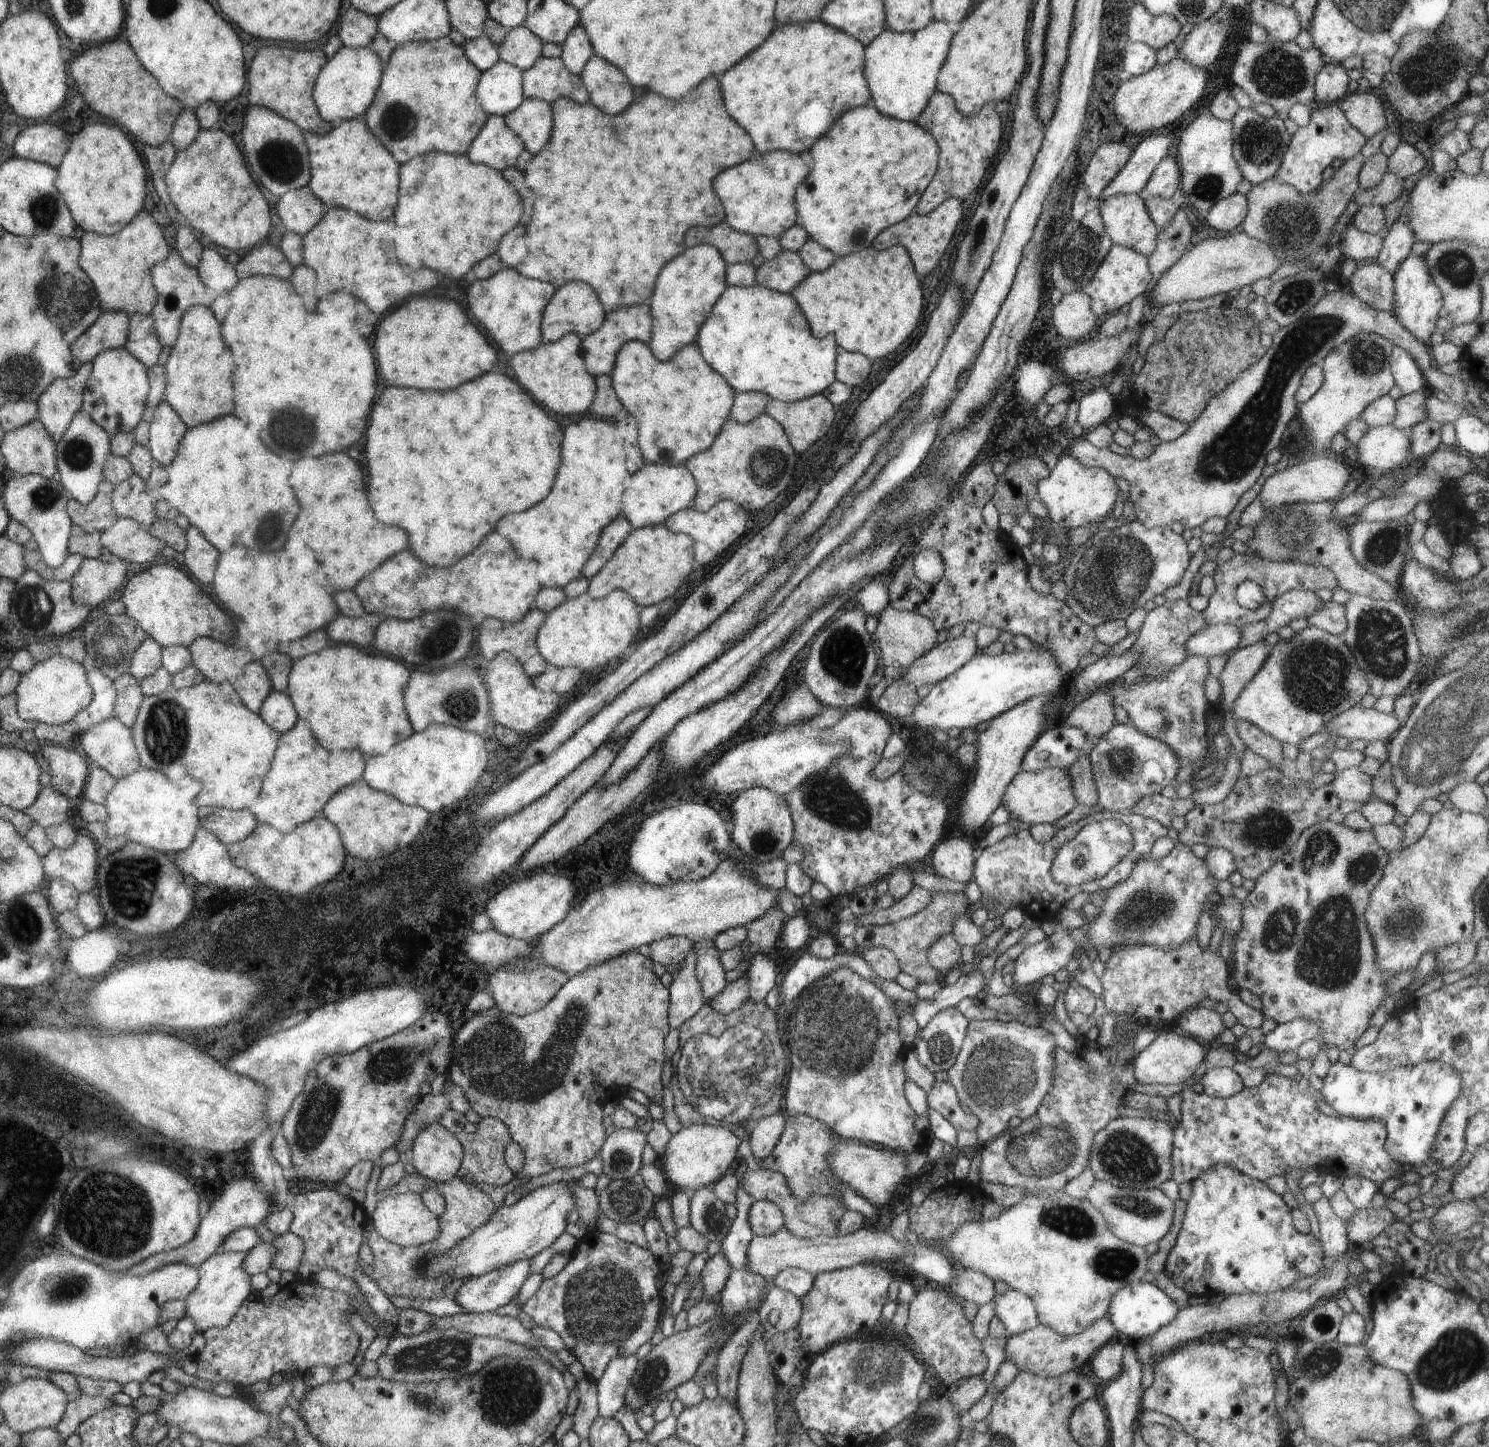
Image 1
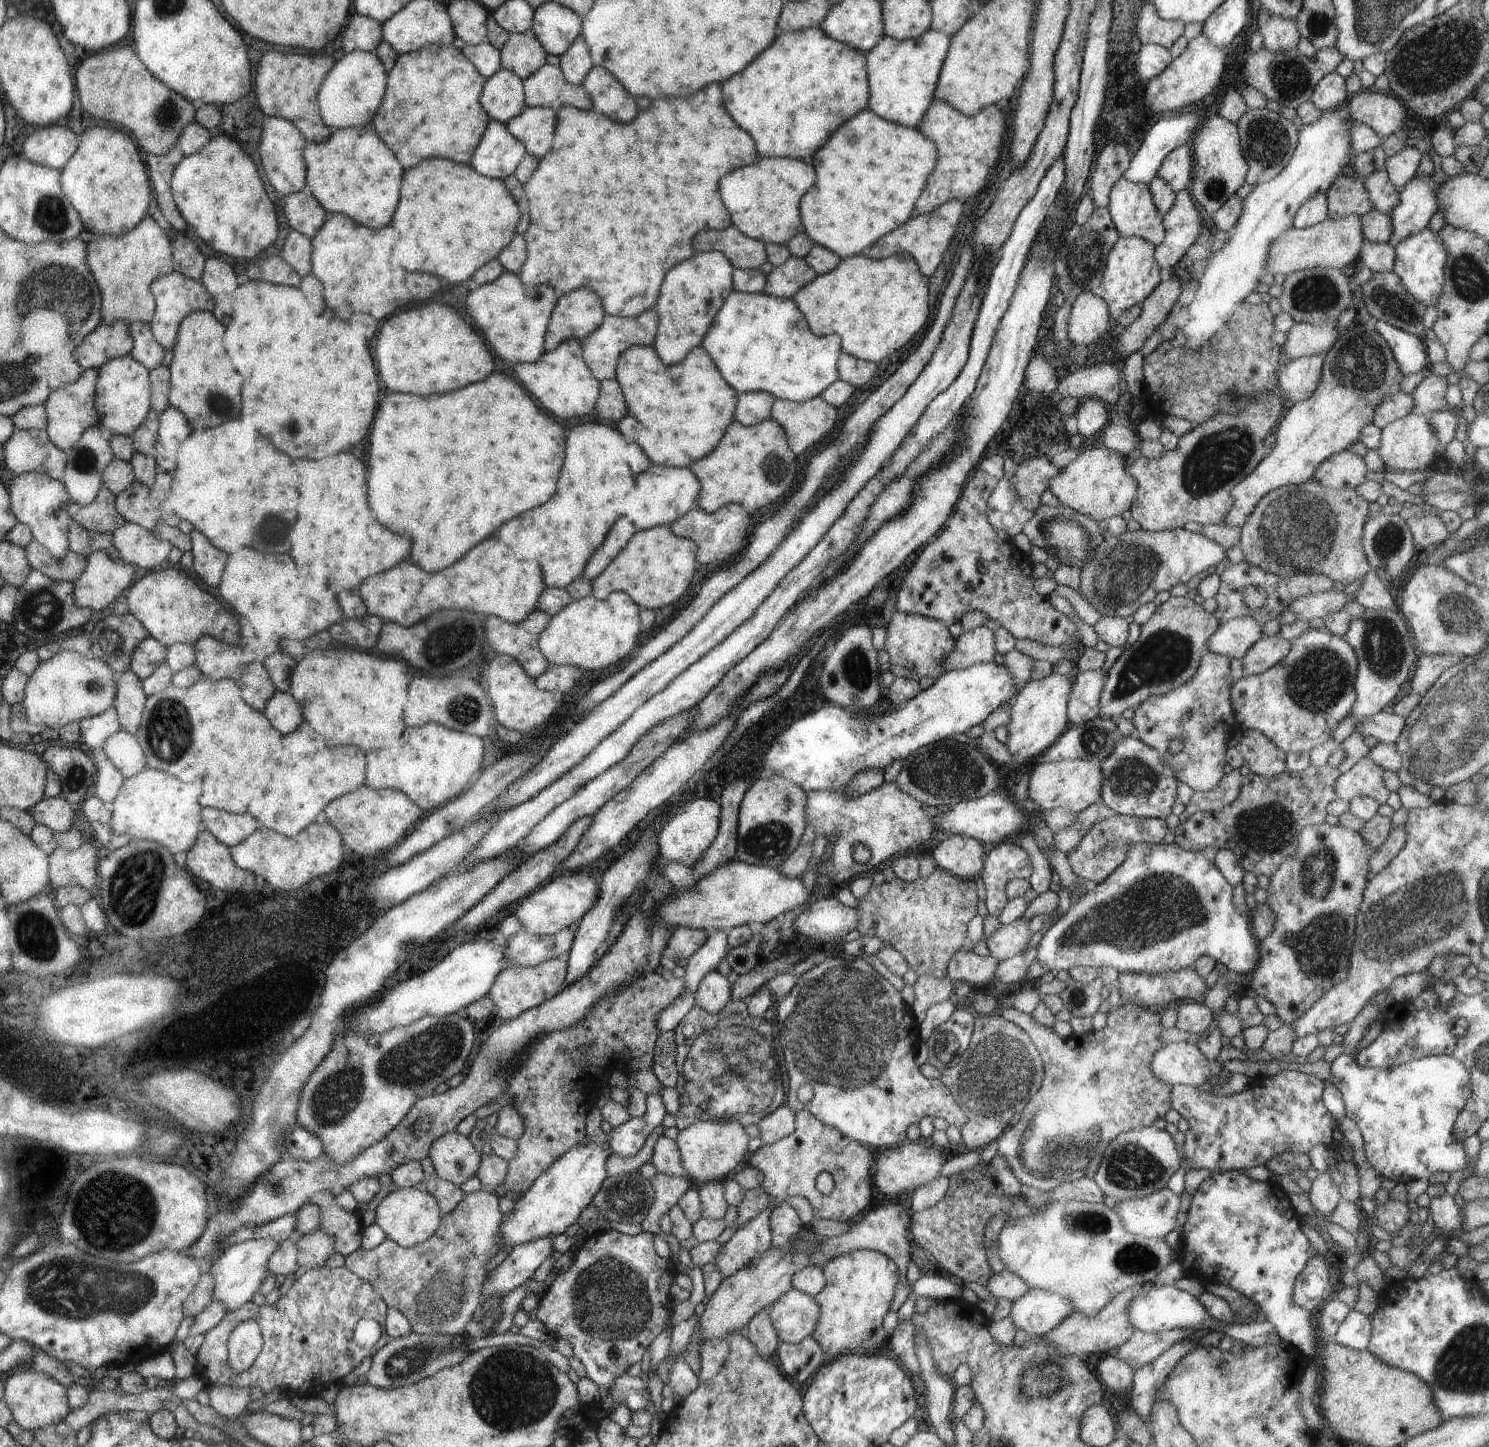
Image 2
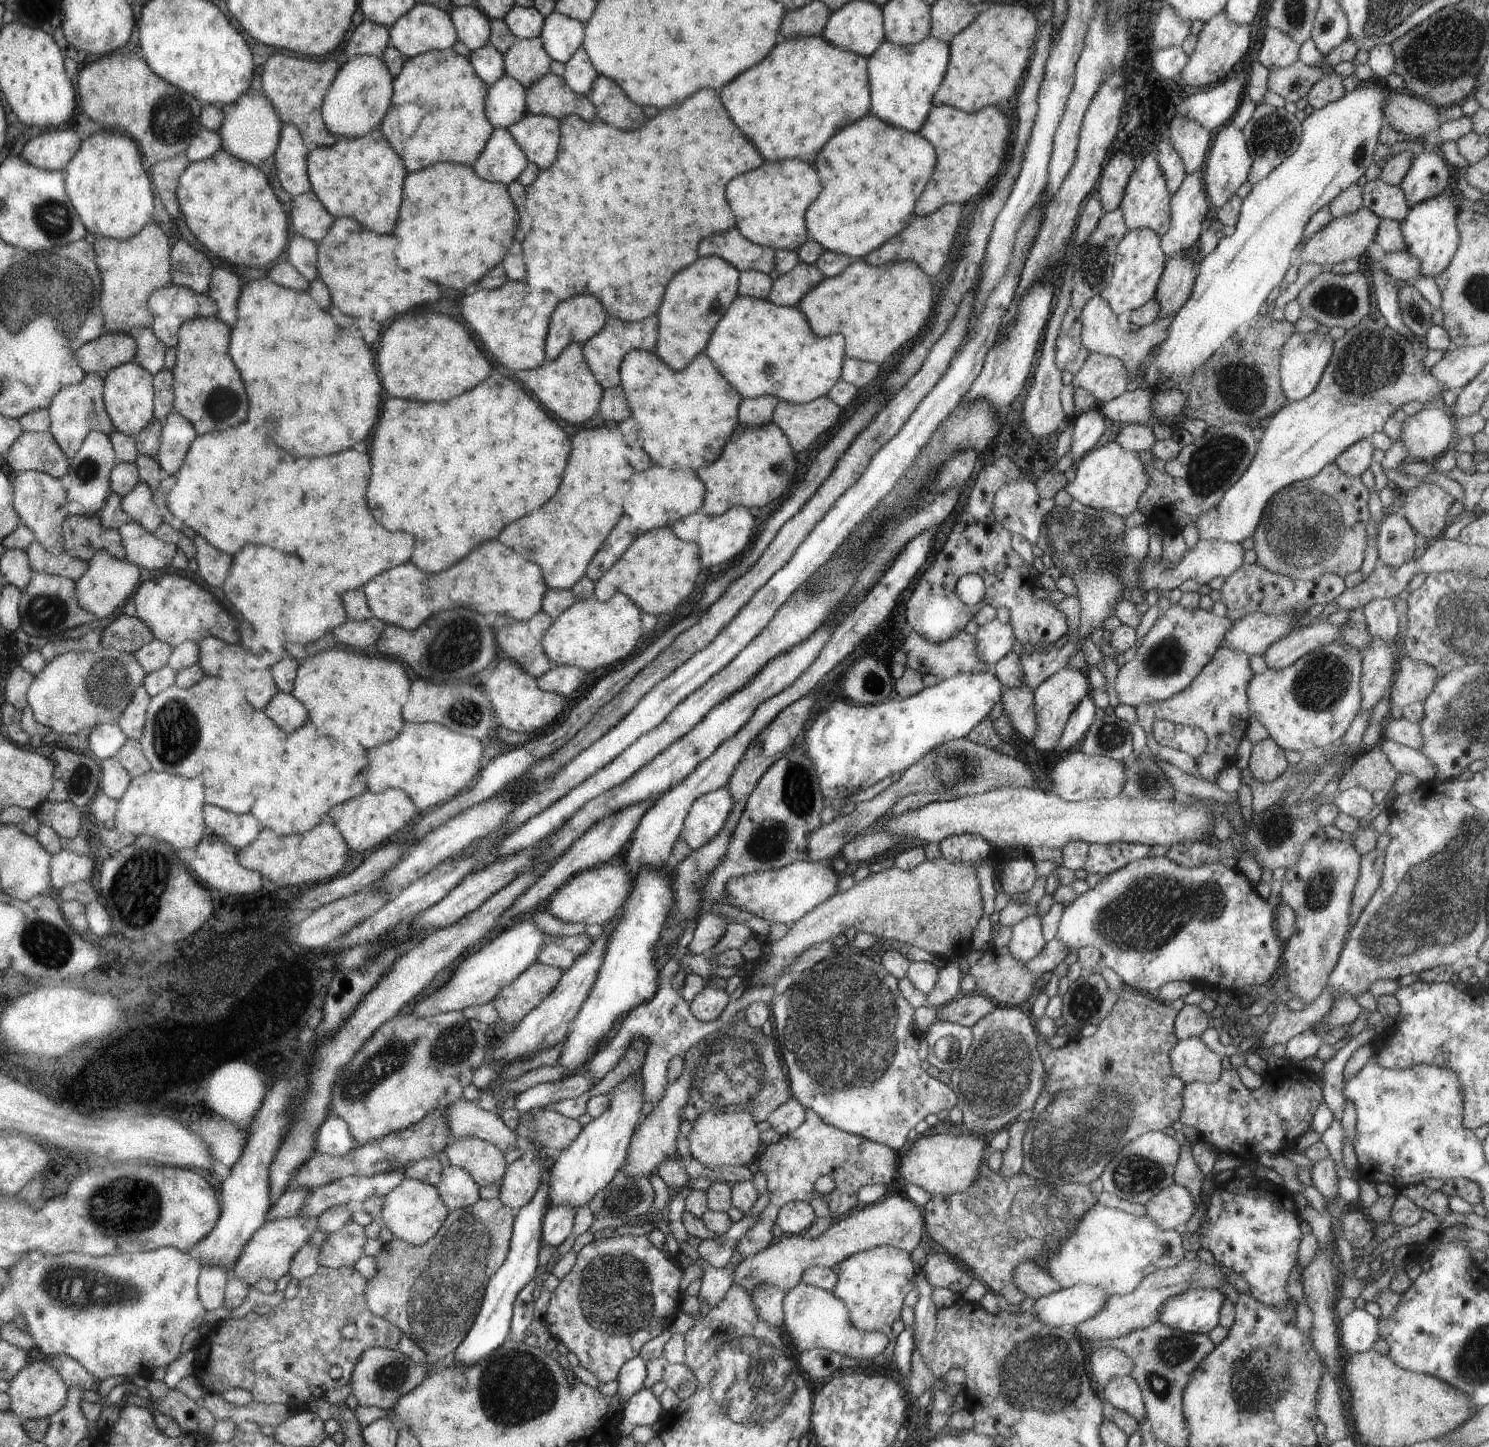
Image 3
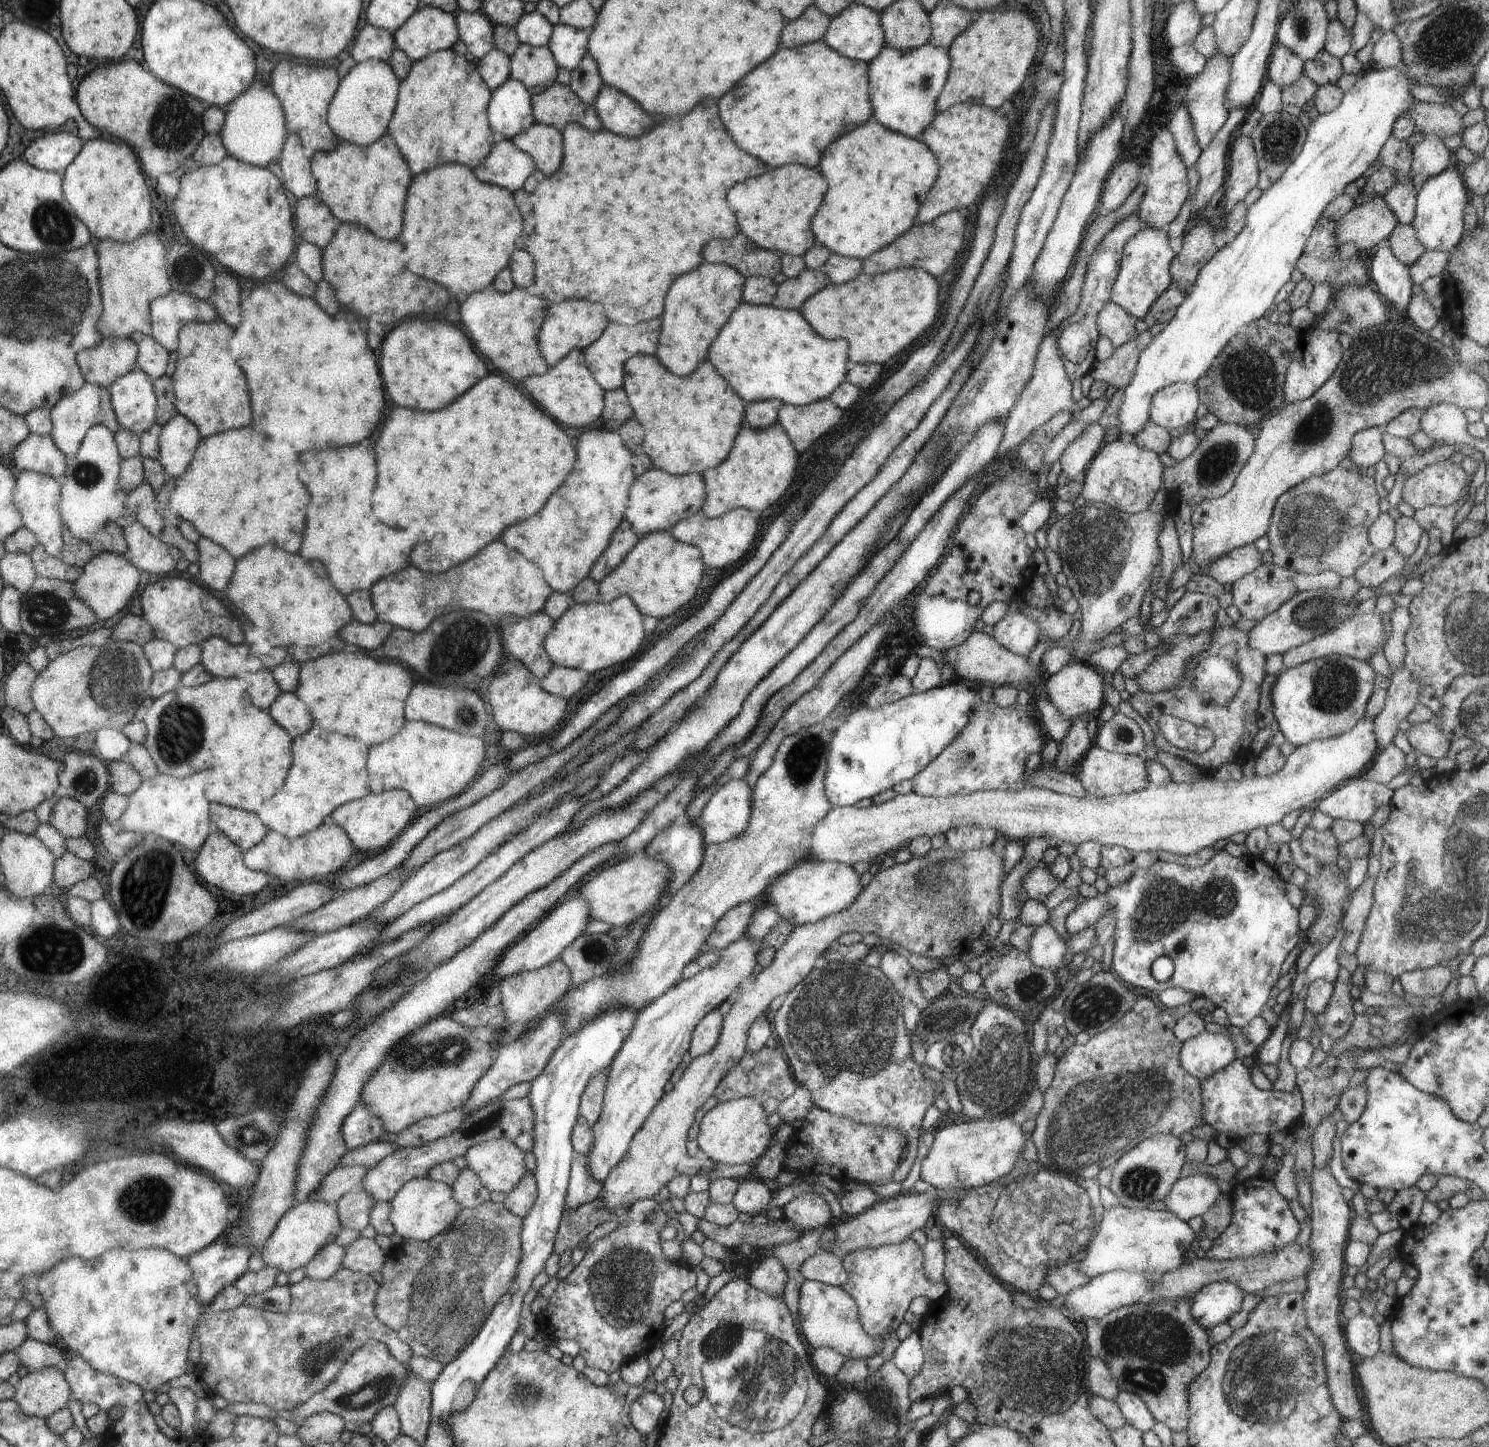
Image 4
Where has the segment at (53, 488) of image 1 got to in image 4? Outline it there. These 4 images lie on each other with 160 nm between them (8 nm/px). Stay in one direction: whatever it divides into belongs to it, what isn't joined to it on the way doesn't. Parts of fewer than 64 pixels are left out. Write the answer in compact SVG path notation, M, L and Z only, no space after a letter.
M22 470L16 480L14 504L22 516L23 527L28 528L36 536L39 544L53 557L60 557L62 552L62 522L61 512L58 512L58 502L61 502L62 484L50 475Z

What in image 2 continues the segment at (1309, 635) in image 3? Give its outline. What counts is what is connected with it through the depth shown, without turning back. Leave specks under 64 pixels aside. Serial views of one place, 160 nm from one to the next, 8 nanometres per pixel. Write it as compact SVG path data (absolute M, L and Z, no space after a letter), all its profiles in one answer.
M1279 634L1262 635L1242 657L1243 676L1249 677L1266 672L1288 654L1290 647L1291 641L1282 638Z

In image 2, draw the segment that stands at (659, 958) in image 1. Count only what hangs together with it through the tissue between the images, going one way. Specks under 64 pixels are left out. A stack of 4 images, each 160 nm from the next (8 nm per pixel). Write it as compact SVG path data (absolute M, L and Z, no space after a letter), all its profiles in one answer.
M677 928L670 935L664 955L678 963L684 963L706 942L707 936L708 933L700 929Z

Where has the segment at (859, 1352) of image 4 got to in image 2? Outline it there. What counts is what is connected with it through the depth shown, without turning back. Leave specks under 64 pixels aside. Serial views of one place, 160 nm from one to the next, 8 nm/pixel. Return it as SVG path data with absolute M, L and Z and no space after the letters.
M792 1288L771 1306L769 1317L780 1341L799 1343L812 1337L819 1323L819 1303L808 1293Z

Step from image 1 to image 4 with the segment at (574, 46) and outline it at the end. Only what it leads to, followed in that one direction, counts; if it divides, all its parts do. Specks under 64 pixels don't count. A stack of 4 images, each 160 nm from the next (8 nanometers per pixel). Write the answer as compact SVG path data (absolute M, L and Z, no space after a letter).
M591 54L584 56L583 63L571 72L569 87L579 95L580 100L594 105L603 85L602 74L596 61Z

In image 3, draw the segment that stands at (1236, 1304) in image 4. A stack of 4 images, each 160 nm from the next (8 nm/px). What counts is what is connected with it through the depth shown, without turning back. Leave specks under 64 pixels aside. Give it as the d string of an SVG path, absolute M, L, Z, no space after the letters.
M1190 1289L1186 1292L1171 1296L1159 1308L1157 1321L1171 1329L1195 1335L1208 1335L1219 1324L1219 1310L1226 1298L1217 1289Z

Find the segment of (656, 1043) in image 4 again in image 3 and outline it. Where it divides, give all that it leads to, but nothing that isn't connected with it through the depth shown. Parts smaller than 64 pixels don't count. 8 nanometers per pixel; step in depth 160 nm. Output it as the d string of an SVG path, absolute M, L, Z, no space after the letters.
M639 1069L615 1087L609 1109L584 1124L571 1145L557 1153L556 1166L552 1168L552 1178L548 1180L550 1210L542 1218L542 1246L558 1248L562 1245L572 1232L579 1208L595 1199L596 1192L608 1187L615 1179L616 1172L623 1168L632 1135L643 1119L639 1112L643 1103L643 1076Z

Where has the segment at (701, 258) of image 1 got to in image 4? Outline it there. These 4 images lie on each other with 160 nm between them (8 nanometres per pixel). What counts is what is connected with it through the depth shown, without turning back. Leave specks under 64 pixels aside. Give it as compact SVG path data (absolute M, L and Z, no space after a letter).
M700 264L692 272L680 276L668 292L668 312L662 318L662 334L655 355L673 373L684 376L694 372L707 359L708 349L723 326L730 320L735 308L743 300L746 277L727 264Z

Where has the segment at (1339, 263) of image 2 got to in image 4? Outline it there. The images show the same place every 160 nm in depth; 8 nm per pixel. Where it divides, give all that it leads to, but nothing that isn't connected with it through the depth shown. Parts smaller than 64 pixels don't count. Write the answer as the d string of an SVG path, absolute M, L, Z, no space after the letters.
M1382 196L1366 198L1336 222L1335 237L1341 246L1352 242L1358 252L1383 244L1398 224Z

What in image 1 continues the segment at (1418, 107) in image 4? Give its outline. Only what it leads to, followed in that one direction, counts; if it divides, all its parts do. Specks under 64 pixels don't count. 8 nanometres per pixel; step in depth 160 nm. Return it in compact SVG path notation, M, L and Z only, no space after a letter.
M1368 91L1348 92L1338 103L1346 120L1366 138L1385 128L1384 100L1376 98L1374 94L1369 94Z

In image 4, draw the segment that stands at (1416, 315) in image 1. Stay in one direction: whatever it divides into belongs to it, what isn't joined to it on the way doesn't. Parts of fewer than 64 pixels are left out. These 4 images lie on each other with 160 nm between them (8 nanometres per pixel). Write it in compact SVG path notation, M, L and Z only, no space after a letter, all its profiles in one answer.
M1453 168L1429 178L1417 189L1417 203L1412 228L1426 251L1450 253L1456 250L1465 233L1464 208L1469 205L1463 178Z

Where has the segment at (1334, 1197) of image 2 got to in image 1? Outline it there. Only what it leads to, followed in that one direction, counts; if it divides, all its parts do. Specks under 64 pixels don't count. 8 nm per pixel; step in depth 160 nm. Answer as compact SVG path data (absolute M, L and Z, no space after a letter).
M1323 1196L1312 1206L1318 1218L1324 1260L1333 1261L1338 1254L1348 1250L1348 1237L1345 1222L1332 1210L1329 1198Z

